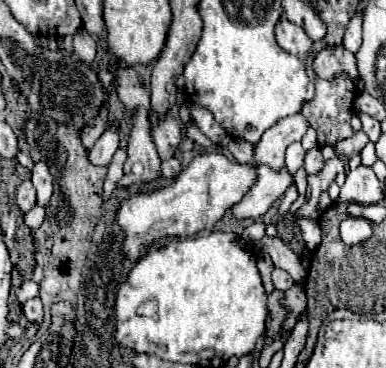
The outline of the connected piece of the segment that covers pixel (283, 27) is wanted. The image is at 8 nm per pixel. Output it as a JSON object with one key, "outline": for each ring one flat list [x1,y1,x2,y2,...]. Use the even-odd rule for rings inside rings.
{"outline":[[281,20,275,28,277,34,277,42,283,50,299,56,299,60,305,60,311,54,313,48,313,40,303,32,303,28,291,24,289,20]]}

